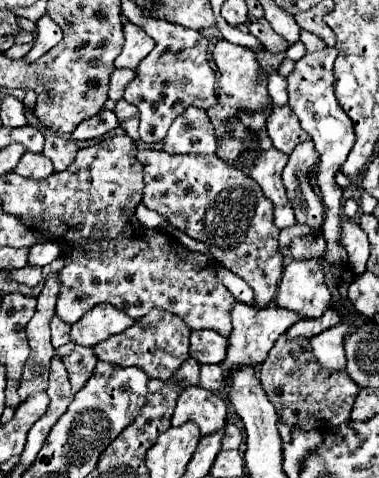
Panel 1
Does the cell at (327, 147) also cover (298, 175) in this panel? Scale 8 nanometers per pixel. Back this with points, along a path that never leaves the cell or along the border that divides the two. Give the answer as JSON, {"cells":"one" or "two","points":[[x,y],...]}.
{"cells":"two","points":[[310,139],[314,141],[315,151],[318,151],[319,154],[319,162],[318,164],[316,164],[314,173]]}

